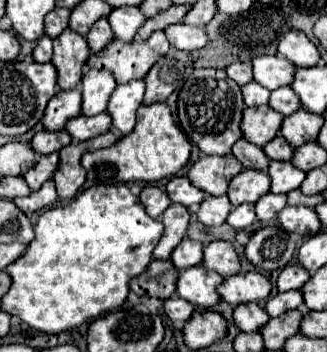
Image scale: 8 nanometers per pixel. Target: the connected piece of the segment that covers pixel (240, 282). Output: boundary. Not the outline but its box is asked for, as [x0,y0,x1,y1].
[217,271,271,307]

